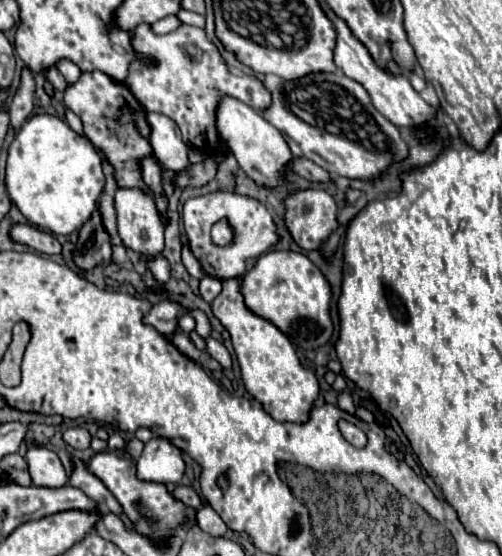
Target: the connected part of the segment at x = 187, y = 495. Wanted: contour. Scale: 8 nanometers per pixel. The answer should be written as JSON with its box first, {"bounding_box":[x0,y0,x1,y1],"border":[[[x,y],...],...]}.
{"bounding_box":[173,485,201,509],"border":[[[179,485],[175,487],[173,491],[173,497],[179,497],[179,501],[183,501],[187,507],[193,507],[193,509],[199,509],[201,507],[201,497],[197,495],[197,491],[189,485]]]}

